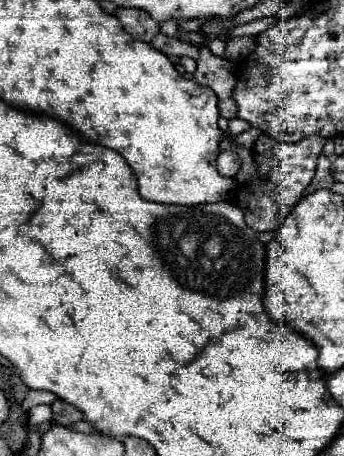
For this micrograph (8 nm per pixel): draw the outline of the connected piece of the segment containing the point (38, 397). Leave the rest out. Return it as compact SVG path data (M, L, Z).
M29 391L29 393L25 395L25 399L23 399L21 407L23 407L25 411L29 411L31 407L35 407L35 405L41 405L41 403L47 403L47 405L51 405L55 399L57 399L57 397L55 397L53 393L49 393L49 391Z

